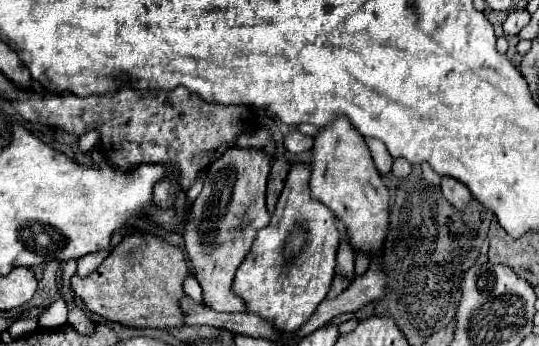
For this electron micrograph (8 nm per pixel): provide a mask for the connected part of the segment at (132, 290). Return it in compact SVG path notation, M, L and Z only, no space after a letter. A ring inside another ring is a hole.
M139 234L139 236L123 238L123 242L117 246L117 250L113 250L91 276L87 276L87 278L73 276L71 288L73 288L75 296L79 296L85 302L87 310L103 316L105 320L119 322L129 328L141 328L141 330L145 330L145 328L157 328L157 330L183 328L185 314L183 314L179 302L185 296L183 282L189 274L191 274L191 270L187 266L183 250L159 240L153 234Z

